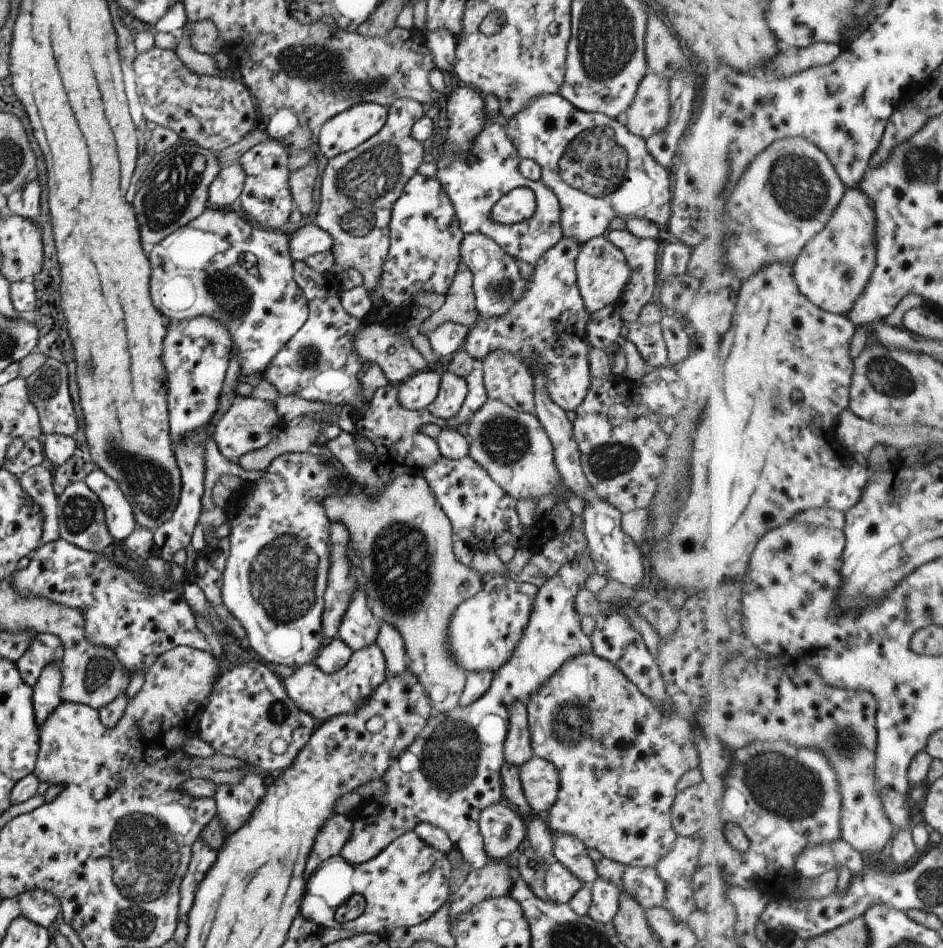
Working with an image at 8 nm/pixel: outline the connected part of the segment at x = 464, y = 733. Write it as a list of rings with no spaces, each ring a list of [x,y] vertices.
[[[586,546],[586,550],[578,558],[564,564],[548,582],[540,586],[524,634],[520,636],[520,640],[516,644],[513,655],[508,658],[508,662],[504,662],[500,666],[500,670],[497,670],[493,675],[490,688],[478,700],[474,700],[468,706],[459,704],[447,714],[434,712],[433,716],[428,718],[424,730],[421,734],[418,734],[418,737],[409,746],[410,752],[418,760],[421,760],[421,766],[410,773],[404,774],[398,760],[394,760],[381,779],[388,786],[384,794],[372,797],[372,806],[363,810],[356,810],[349,816],[352,821],[352,832],[350,832],[350,838],[346,840],[340,851],[344,861],[352,865],[362,864],[380,854],[402,834],[413,831],[414,827],[420,822],[427,822],[442,828],[444,832],[449,834],[453,847],[460,850],[462,858],[466,860],[466,864],[470,866],[470,869],[480,870],[489,863],[490,859],[487,857],[486,850],[484,850],[484,839],[479,831],[480,812],[488,806],[500,804],[500,796],[503,790],[500,777],[504,760],[503,748],[508,732],[510,704],[514,700],[518,700],[522,704],[528,704],[528,698],[538,688],[542,688],[548,682],[548,678],[566,660],[574,658],[578,654],[593,652],[590,637],[586,636],[580,629],[581,616],[577,612],[577,596],[578,592],[585,589],[586,580],[590,578],[595,570],[594,562],[590,558],[590,550]]]

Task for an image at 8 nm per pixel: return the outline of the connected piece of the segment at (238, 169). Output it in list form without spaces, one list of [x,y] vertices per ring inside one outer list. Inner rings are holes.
[[[232,163],[222,167],[209,186],[208,206],[220,209],[236,207],[245,180],[244,166]]]

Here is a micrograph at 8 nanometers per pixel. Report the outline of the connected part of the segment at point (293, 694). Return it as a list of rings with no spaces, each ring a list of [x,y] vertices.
[[[370,644],[362,650],[354,651],[350,662],[332,674],[322,672],[314,664],[309,664],[295,668],[291,676],[282,678],[281,681],[296,706],[311,714],[319,725],[334,716],[350,714],[356,707],[364,706],[364,702],[372,696],[372,692],[386,682],[387,675],[384,654],[377,644]]]

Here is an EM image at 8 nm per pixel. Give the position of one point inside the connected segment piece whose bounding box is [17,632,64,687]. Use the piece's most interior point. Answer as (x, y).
(45, 648)

